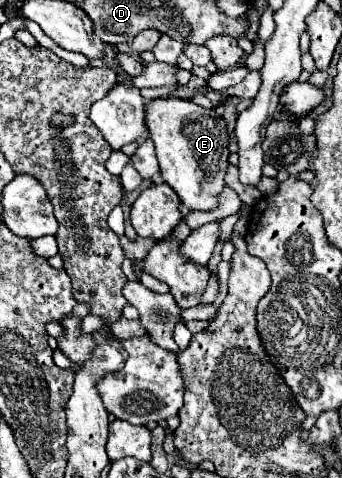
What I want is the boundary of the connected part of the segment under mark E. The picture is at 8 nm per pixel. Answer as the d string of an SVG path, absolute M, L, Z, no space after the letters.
M158 98L146 106L146 126L156 146L160 174L166 184L174 188L182 204L190 210L216 210L218 196L224 190L224 176L228 168L228 130L226 120L214 108L202 108L192 100Z

